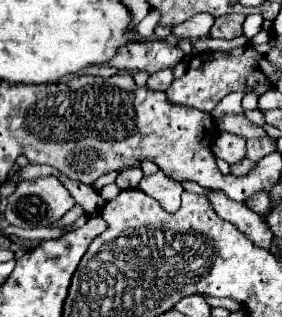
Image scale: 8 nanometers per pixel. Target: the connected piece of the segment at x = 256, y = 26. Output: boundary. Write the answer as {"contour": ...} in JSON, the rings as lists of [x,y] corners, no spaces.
{"contour":[[[247,17],[245,23],[243,23],[243,33],[245,33],[245,37],[251,39],[253,35],[257,35],[257,33],[261,31],[261,23],[263,23],[263,17],[259,17],[259,19],[257,19],[257,17],[253,17],[253,19]]]}

